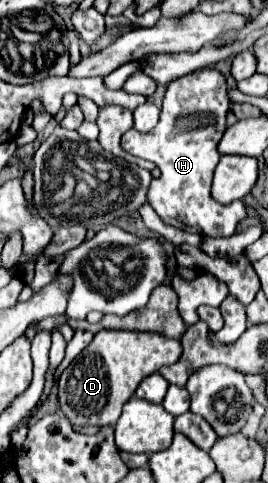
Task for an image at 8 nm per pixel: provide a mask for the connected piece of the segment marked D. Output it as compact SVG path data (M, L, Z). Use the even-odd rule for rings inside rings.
M100 330L94 340L70 362L58 380L58 410L76 426L108 426L120 418L122 406L130 400L138 384L158 372L162 366L174 364L182 354L180 340L166 338L156 332L130 332L130 330Z

